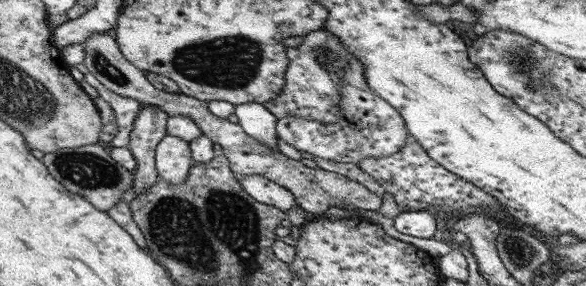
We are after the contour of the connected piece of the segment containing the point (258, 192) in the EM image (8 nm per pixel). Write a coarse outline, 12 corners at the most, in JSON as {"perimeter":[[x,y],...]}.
{"perimeter":[[259,174],[237,175],[257,202],[285,213],[297,204],[293,193]]}

